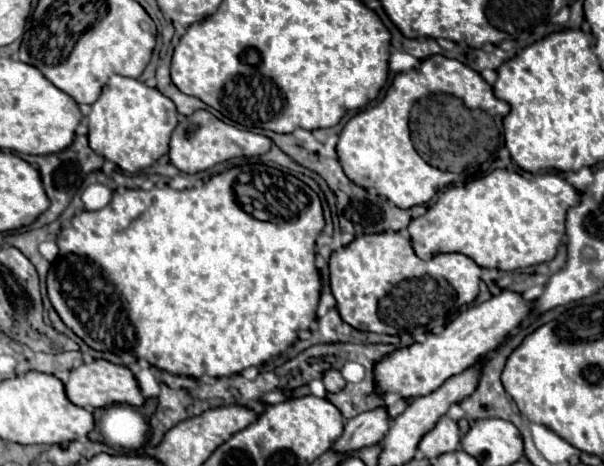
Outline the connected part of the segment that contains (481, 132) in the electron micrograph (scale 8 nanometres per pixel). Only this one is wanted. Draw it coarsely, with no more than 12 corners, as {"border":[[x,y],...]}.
{"border":[[446,56],[348,120],[344,174],[398,208],[490,172],[510,106]]}

